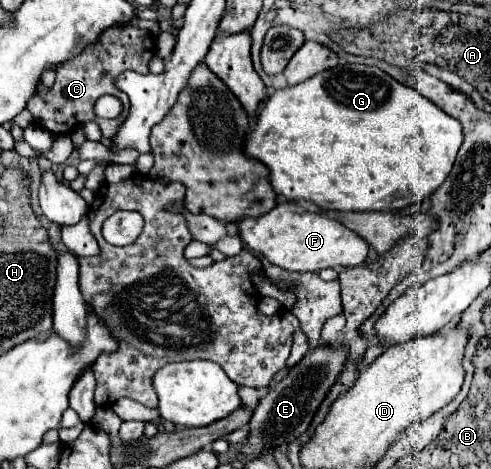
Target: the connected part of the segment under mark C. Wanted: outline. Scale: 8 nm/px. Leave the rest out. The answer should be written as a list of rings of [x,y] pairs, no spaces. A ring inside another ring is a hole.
[[[136,26],[108,28],[102,34],[98,44],[88,46],[80,56],[68,60],[66,64],[62,64],[56,70],[56,84],[54,84],[52,90],[44,90],[42,86],[38,88],[36,96],[28,102],[28,110],[32,112],[34,122],[40,124],[42,128],[50,130],[50,132],[66,134],[66,132],[72,130],[72,118],[74,118],[74,128],[88,122],[88,120],[94,120],[96,124],[106,126],[104,132],[110,132],[110,134],[106,134],[106,138],[114,138],[114,132],[118,132],[118,124],[122,124],[122,120],[126,120],[126,112],[130,108],[128,96],[122,94],[120,90],[116,90],[114,78],[118,74],[122,74],[124,70],[134,70],[138,74],[148,74],[148,62],[154,56],[152,42],[154,42],[152,34],[146,32],[146,30],[140,30]],[[104,94],[112,94],[112,96],[120,98],[122,104],[124,104],[124,112],[116,120],[110,120],[110,124],[108,124],[108,120],[102,122],[94,114],[94,104]]]

